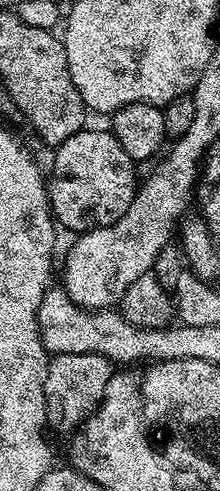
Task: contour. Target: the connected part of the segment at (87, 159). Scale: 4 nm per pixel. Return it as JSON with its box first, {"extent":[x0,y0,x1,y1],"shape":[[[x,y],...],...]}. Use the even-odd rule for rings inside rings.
{"extent":[46,130,138,233],"shape":[[[82,130],[76,135],[71,135],[65,143],[59,144],[55,151],[56,156],[52,159],[52,175],[50,171],[46,179],[46,190],[51,215],[61,228],[64,226],[68,231],[83,233],[93,231],[96,227],[109,227],[114,225],[114,221],[118,221],[118,217],[122,217],[122,213],[126,213],[126,209],[130,209],[138,186],[137,164],[128,156],[126,149],[118,145],[111,130]]]}

